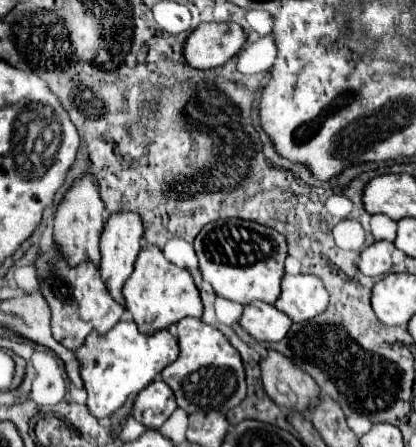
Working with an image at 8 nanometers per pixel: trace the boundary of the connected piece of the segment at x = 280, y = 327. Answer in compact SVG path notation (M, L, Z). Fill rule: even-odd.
M251 302L243 310L241 326L259 342L279 342L291 328L291 318L273 304Z

